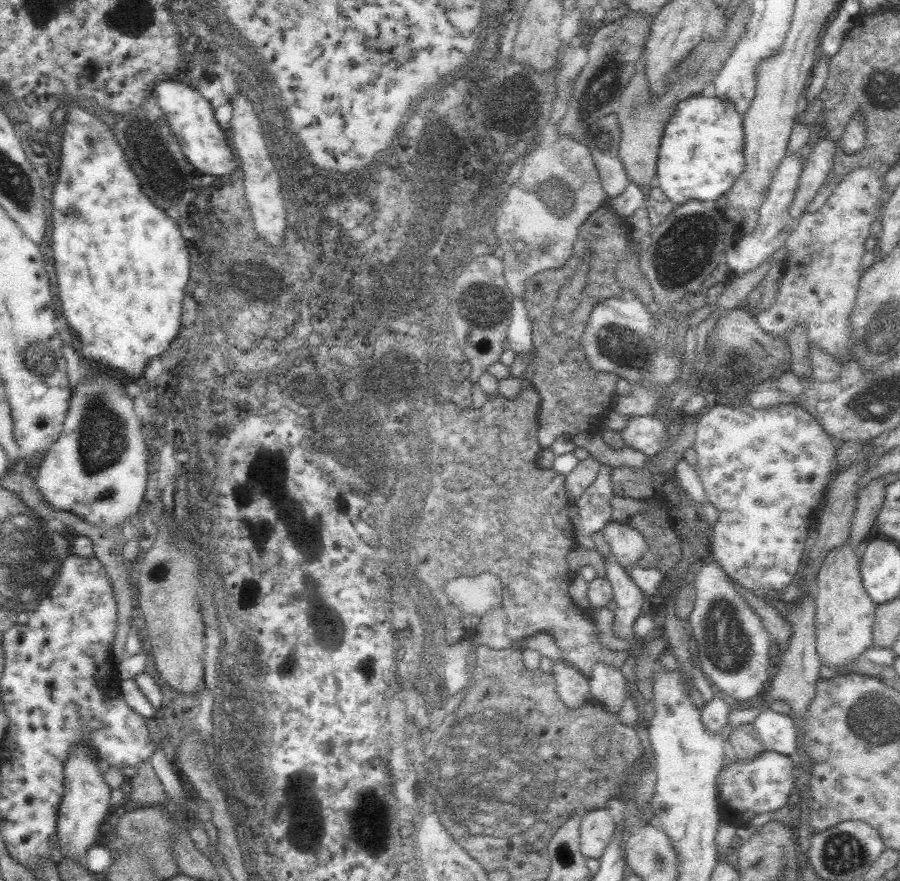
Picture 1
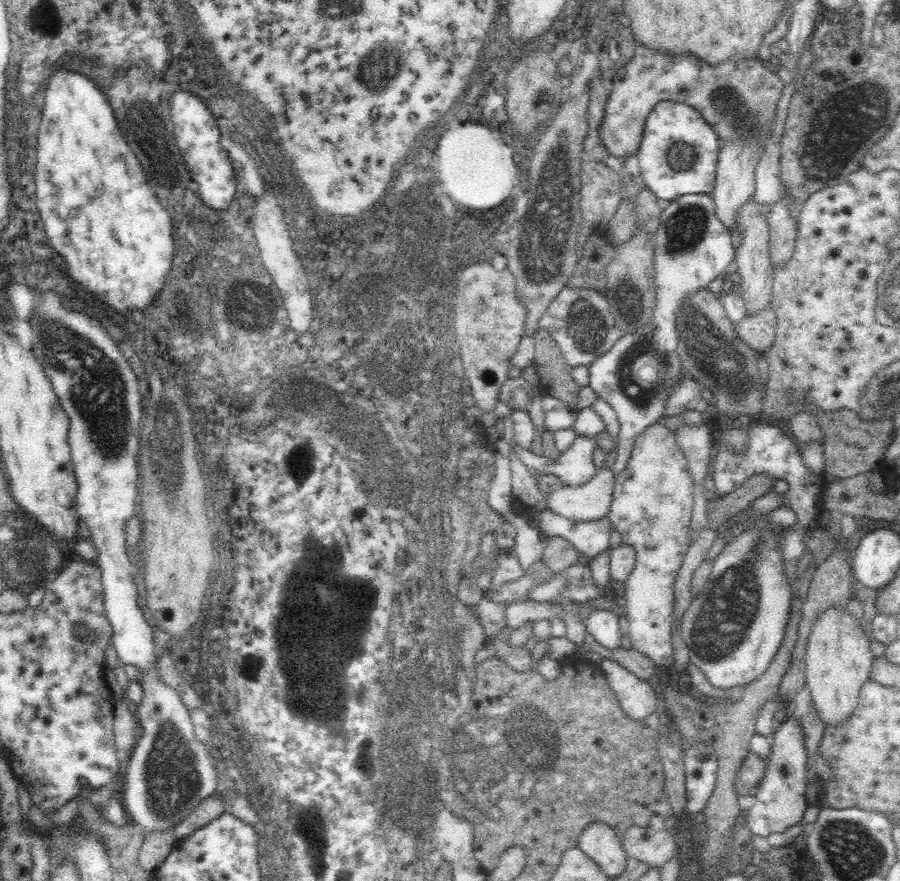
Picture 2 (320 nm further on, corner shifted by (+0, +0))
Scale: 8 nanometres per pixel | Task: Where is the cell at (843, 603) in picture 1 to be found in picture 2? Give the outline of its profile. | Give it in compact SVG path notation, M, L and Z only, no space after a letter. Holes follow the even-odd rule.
M832 607L825 610L813 624L805 648L805 684L811 692L811 700L825 727L826 724L827 726L844 724L857 707L862 685L871 679L872 674L874 654L870 650L870 640L864 627L860 626L858 621L846 611L846 607Z

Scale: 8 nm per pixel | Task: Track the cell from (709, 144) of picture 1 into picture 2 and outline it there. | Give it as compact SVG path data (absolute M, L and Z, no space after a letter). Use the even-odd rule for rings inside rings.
M661 100L646 118L642 140L637 152L641 175L639 180L645 188L654 192L658 199L672 202L684 195L712 194L717 173L719 138L712 124L708 123L700 111L682 101Z

